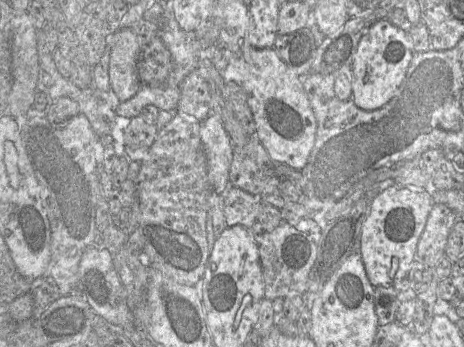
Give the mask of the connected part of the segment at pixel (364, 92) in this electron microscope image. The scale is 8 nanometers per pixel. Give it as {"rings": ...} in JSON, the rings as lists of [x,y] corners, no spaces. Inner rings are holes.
{"rings":[[[388,19],[372,24],[362,35],[352,62],[352,99],[361,109],[384,107],[397,93],[415,54],[407,28],[394,26]]]}

